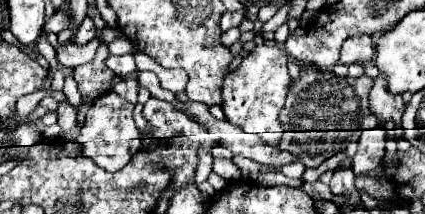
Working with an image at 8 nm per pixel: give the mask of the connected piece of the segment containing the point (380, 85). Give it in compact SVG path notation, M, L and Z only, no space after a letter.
M380 74L374 80L372 92L370 92L370 110L380 122L384 122L384 120L400 122L400 118L404 114L402 96L390 94L390 90L386 90L386 74Z

